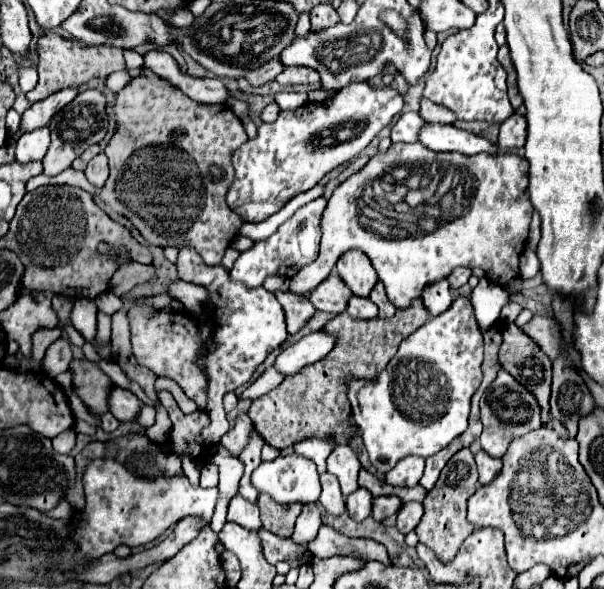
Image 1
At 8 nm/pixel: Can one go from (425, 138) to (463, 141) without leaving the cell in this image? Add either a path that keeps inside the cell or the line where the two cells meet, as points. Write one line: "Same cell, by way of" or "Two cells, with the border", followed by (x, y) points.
Same cell, by way of (444, 138)

